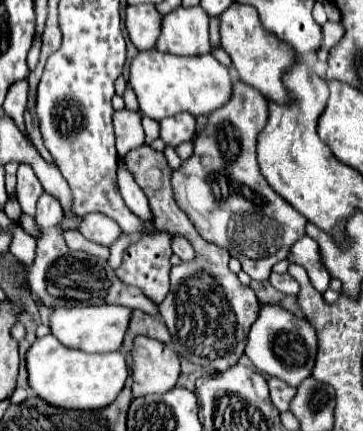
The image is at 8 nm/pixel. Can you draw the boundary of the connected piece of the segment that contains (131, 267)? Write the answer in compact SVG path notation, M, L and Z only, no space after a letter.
M156 232L152 236L142 236L136 242L130 244L130 248L124 252L122 264L120 268L116 268L116 276L130 286L138 286L150 300L154 300L154 304L160 304L168 290L170 290L170 282L168 282L168 272L170 272L170 236L166 232Z

